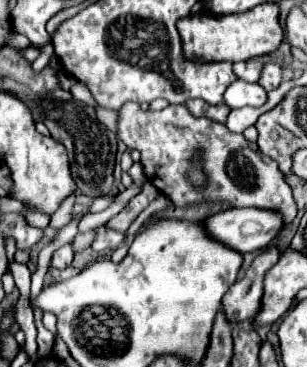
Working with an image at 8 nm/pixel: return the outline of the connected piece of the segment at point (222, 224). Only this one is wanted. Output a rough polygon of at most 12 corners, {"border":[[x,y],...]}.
{"border":[[234,207],[206,219],[224,245],[252,253],[284,229],[278,211]]}

